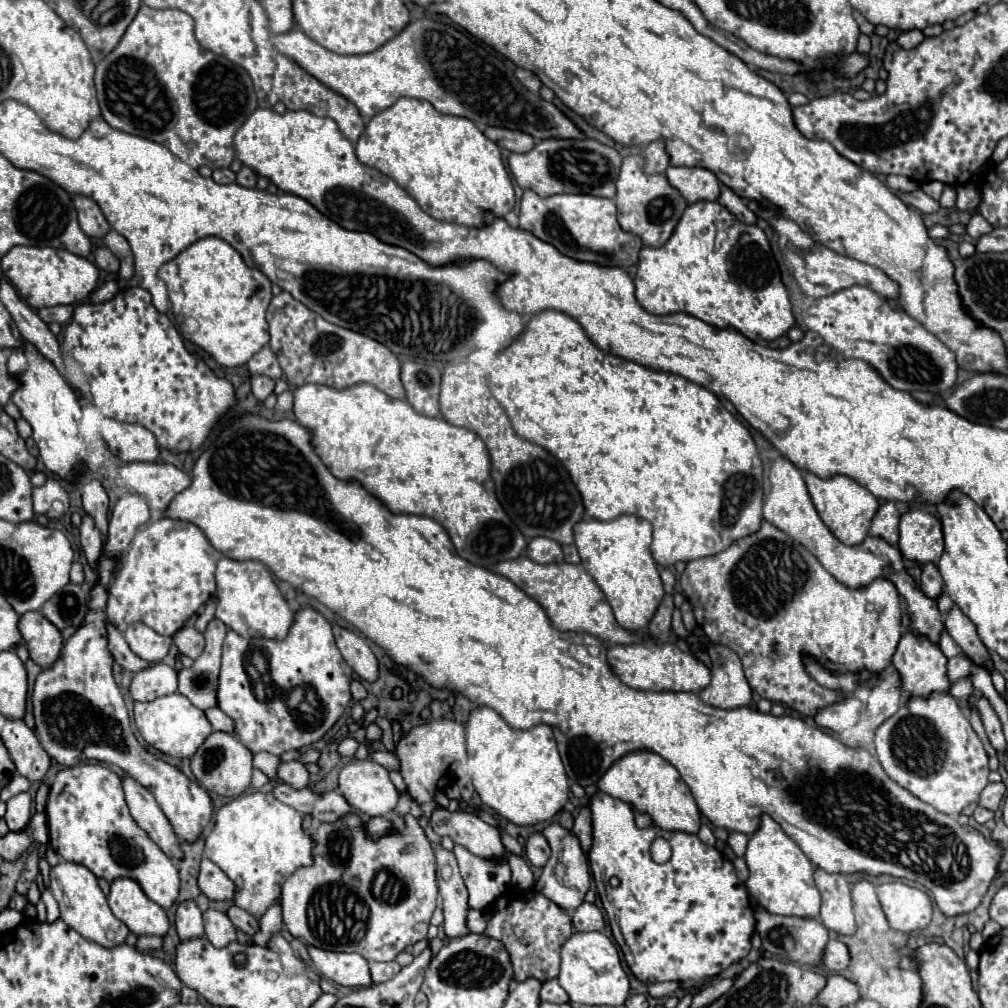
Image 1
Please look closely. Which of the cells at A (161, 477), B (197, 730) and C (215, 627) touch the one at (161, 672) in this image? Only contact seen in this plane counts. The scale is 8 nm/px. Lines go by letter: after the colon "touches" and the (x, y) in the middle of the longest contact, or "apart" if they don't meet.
A: apart
B: touches (154, 698)
C: touches (177, 680)

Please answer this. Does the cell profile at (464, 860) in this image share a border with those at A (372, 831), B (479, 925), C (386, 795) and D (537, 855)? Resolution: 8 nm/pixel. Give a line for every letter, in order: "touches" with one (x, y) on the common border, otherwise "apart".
A: apart
B: touches (477, 909)
C: apart
D: apart

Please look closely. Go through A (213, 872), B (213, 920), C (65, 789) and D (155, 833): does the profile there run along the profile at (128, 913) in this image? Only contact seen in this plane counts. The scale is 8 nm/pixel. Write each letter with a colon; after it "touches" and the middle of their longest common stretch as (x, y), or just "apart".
A: apart
B: apart
C: touches (141, 888)
D: apart

